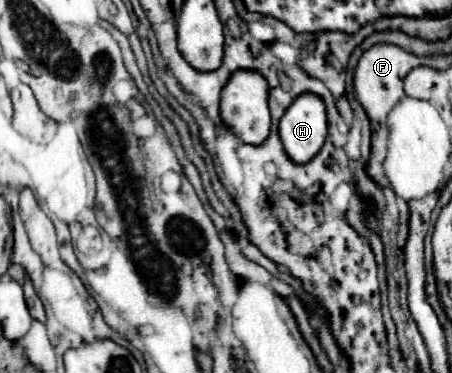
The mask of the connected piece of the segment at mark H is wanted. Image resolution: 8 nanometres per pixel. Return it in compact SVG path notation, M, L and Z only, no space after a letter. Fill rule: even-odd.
M300 94L280 118L280 138L286 154L298 162L310 162L322 148L328 134L326 106L320 96Z

